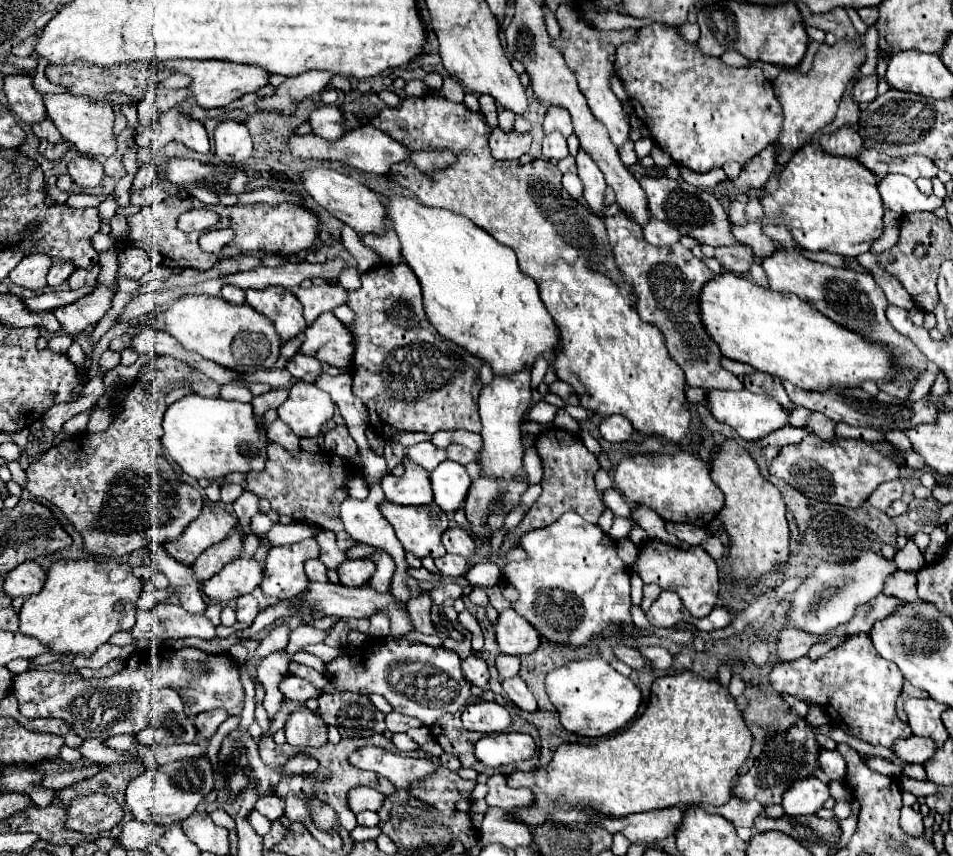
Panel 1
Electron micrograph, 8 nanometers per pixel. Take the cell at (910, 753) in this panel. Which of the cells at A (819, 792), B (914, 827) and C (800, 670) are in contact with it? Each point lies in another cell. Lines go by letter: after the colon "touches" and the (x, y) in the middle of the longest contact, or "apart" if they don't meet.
A: apart
B: apart
C: touches (900, 738)

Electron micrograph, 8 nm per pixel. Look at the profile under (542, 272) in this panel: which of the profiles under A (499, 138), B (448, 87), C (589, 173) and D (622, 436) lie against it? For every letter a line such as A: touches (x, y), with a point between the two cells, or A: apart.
A: touches (491, 152)
B: touches (448, 99)
C: touches (591, 209)
D: touches (624, 416)

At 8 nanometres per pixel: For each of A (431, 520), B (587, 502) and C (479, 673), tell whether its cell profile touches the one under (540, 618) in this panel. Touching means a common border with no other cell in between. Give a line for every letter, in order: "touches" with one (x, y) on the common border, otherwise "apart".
A: apart
B: touches (558, 518)
C: apart

